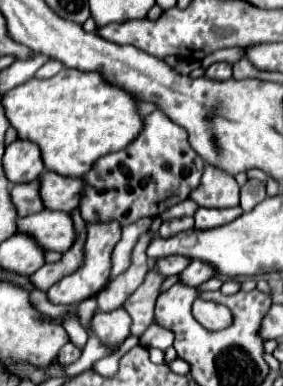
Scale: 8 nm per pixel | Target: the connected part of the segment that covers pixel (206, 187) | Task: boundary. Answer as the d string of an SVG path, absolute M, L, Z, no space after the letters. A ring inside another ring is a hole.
M204 165L204 175L200 185L190 193L190 199L196 201L200 207L236 207L240 197L240 187L232 175L224 173L222 169L214 169L214 165Z

